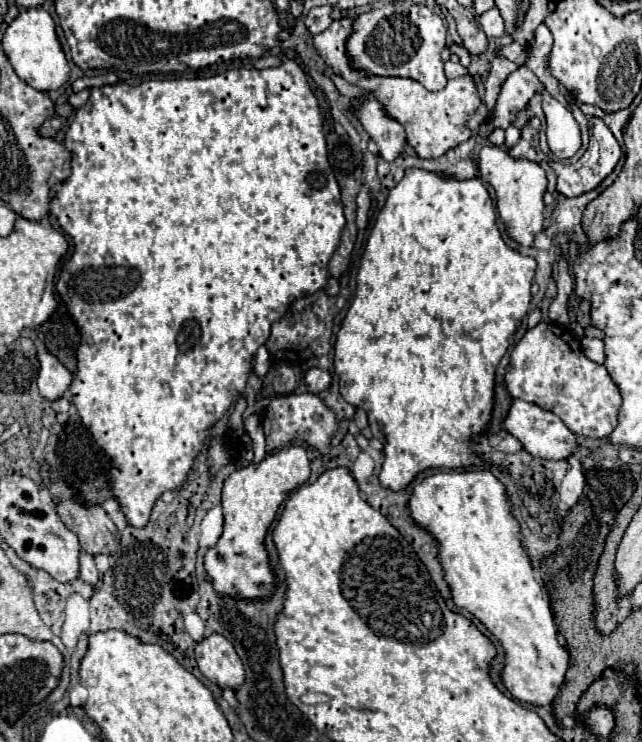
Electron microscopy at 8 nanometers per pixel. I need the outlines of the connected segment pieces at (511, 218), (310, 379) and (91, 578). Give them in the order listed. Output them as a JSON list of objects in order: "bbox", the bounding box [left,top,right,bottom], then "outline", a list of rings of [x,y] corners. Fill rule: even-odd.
[{"bbox":[478,144,546,246],"outline":[[[486,144],[478,156],[478,170],[484,182],[488,182],[498,196],[498,212],[504,224],[508,226],[508,234],[520,242],[522,246],[532,246],[534,236],[544,228],[544,202],[542,194],[546,192],[546,172],[540,164],[532,160],[512,158],[504,148]]]},{"bbox":[306,368,332,394],"outline":[[[310,368],[308,374],[306,374],[306,384],[308,384],[308,390],[310,390],[312,394],[324,392],[324,390],[330,386],[330,382],[332,382],[330,372],[324,372],[324,370],[320,370],[320,368]]]},{"bbox":[80,552,98,586],"outline":[[[80,552],[80,578],[92,586],[98,582],[98,572],[94,568],[94,556],[88,552]]]}]

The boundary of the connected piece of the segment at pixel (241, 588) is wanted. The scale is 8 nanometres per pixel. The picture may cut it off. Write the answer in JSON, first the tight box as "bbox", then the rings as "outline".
{"bbox":[204,446,310,598],"outline":[[[290,446],[266,456],[260,464],[250,464],[228,476],[222,490],[224,532],[216,546],[204,556],[204,568],[214,582],[216,592],[240,598],[268,598],[274,592],[274,576],[264,550],[264,536],[276,518],[278,506],[294,488],[302,486],[310,476],[310,460],[302,446]]]}

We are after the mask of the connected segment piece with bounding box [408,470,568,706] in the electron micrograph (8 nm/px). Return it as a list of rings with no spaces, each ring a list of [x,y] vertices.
[[[438,472],[414,486],[408,500],[410,518],[426,530],[438,544],[438,558],[444,570],[444,580],[450,586],[452,600],[458,608],[476,616],[502,644],[506,658],[502,668],[502,684],[520,702],[548,706],[558,694],[568,670],[568,652],[558,646],[558,630],[552,620],[552,610],[544,598],[544,586],[536,578],[526,546],[522,544],[520,522],[512,514],[512,500],[506,486],[492,472]]]

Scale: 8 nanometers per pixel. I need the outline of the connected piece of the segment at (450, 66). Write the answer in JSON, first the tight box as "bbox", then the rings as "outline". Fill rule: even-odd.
{"bbox":[444,60,468,78],"outline":[[[448,60],[448,62],[444,62],[444,74],[446,74],[446,78],[458,78],[458,76],[468,74],[468,70],[464,66],[460,66],[458,62]]]}

